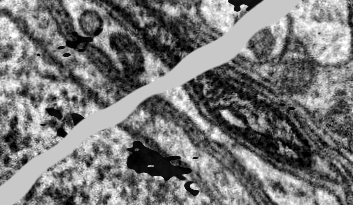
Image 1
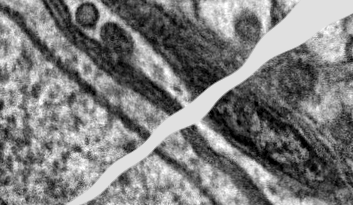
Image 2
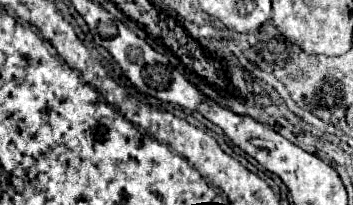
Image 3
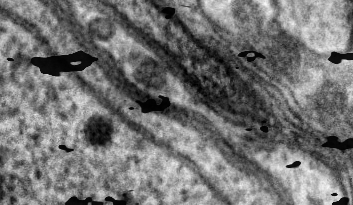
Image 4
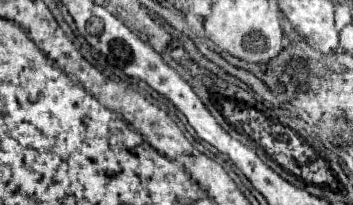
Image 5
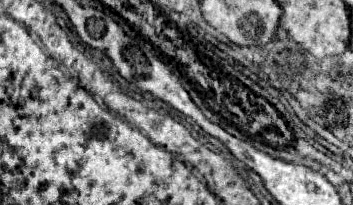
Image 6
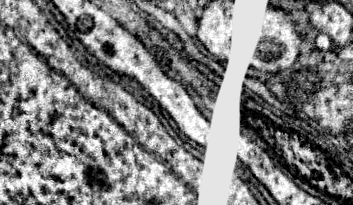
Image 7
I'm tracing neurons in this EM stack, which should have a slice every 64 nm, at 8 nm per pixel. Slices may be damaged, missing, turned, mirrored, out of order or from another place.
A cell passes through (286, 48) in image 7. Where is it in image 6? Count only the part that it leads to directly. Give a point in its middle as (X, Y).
(237, 3)

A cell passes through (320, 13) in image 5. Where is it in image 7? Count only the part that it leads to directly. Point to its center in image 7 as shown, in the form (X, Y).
(334, 18)

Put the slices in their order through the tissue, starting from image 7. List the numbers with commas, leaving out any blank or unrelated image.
7, 5, 2, 1, 6, 4, 3

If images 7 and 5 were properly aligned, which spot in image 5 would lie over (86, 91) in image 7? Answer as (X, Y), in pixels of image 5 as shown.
(99, 94)

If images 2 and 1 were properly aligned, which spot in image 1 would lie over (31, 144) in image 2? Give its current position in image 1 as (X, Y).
(32, 145)

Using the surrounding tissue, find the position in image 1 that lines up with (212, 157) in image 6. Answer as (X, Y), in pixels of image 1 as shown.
(215, 161)

